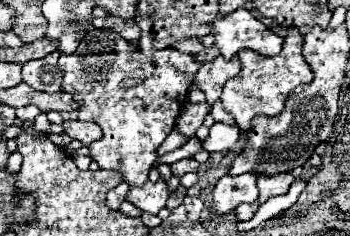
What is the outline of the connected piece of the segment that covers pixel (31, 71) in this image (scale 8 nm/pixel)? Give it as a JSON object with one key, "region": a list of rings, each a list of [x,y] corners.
{"region":[[[54,51],[50,55],[46,55],[44,59],[24,63],[22,65],[24,83],[36,91],[58,93],[62,87],[62,73],[58,67],[58,57],[60,57],[60,53]]]}

